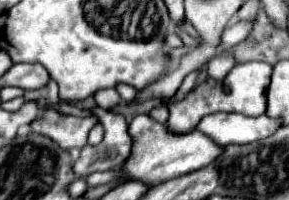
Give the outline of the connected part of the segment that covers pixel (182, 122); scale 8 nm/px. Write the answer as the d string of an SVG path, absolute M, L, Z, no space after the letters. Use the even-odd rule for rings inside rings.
M251 61L251 63L235 65L231 69L229 77L225 77L225 81L221 81L221 83L217 83L209 77L207 81L197 85L193 91L189 91L183 101L169 105L167 125L171 125L171 129L175 129L175 133L185 133L185 129L195 129L195 125L201 121L203 115L215 113L215 111L241 113L241 115L249 115L249 117L263 115L265 109L267 109L265 93L267 93L267 85L269 85L269 79L271 79L271 69L273 67L267 65L267 63Z

